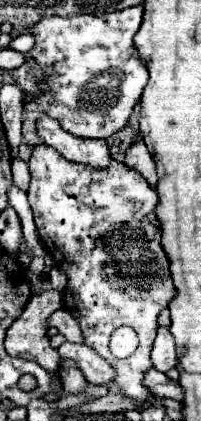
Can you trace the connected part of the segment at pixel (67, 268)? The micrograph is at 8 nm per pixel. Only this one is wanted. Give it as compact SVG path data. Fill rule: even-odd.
M47 145L33 149L29 171L31 187L27 195L41 243L47 253L57 259L55 265L69 277L69 285L63 291L63 305L69 307L67 311L79 321L85 343L95 349L105 361L109 361L109 365L117 371L115 385L121 389L121 393L135 401L153 403L155 397L143 387L143 375L153 367L149 351L157 335L157 315L175 297L175 287L169 275L169 261L161 247L161 227L153 213L159 199L157 193L137 171L129 169L125 163L111 161L107 169L91 169L87 165L65 161L53 147ZM121 325L133 327L139 335L139 347L127 359L115 359L109 351L109 337L113 329Z

